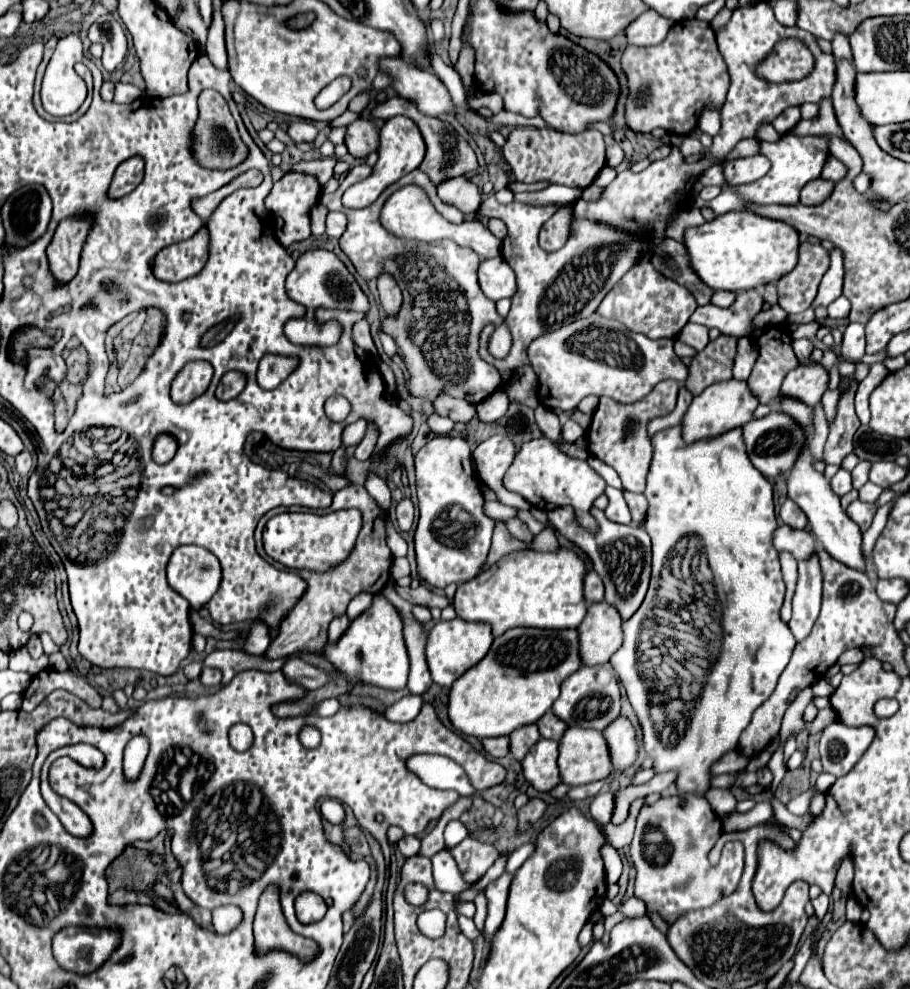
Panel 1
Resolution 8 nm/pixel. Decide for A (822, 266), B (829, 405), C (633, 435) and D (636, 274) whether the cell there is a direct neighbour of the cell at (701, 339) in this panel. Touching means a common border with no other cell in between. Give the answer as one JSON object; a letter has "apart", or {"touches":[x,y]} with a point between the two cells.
{"A":"apart","B":"apart","C":"apart","D":{"touches":[681,329]}}

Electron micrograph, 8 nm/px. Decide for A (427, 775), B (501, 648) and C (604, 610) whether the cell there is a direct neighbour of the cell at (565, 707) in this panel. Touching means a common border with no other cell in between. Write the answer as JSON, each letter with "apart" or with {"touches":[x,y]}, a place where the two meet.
{"A":"apart","B":{"touches":[560,686]},"C":{"touches":[595,665]}}

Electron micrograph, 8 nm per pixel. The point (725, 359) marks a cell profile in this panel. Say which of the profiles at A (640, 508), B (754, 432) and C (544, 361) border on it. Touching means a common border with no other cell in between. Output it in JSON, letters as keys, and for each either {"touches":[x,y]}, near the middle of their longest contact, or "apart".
{"A":"apart","B":"apart","C":{"touches":[686,376]}}

